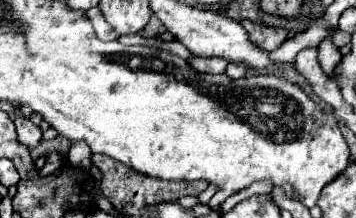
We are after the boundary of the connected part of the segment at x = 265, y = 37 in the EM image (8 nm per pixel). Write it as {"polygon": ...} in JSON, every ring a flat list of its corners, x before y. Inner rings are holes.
{"polygon":[[240,21,240,25,244,25,244,29,248,31,248,35,252,37,252,43,260,45,260,49,274,51,274,49,278,49,288,39,288,33,284,29,262,27,262,25,252,23,252,21]]}

